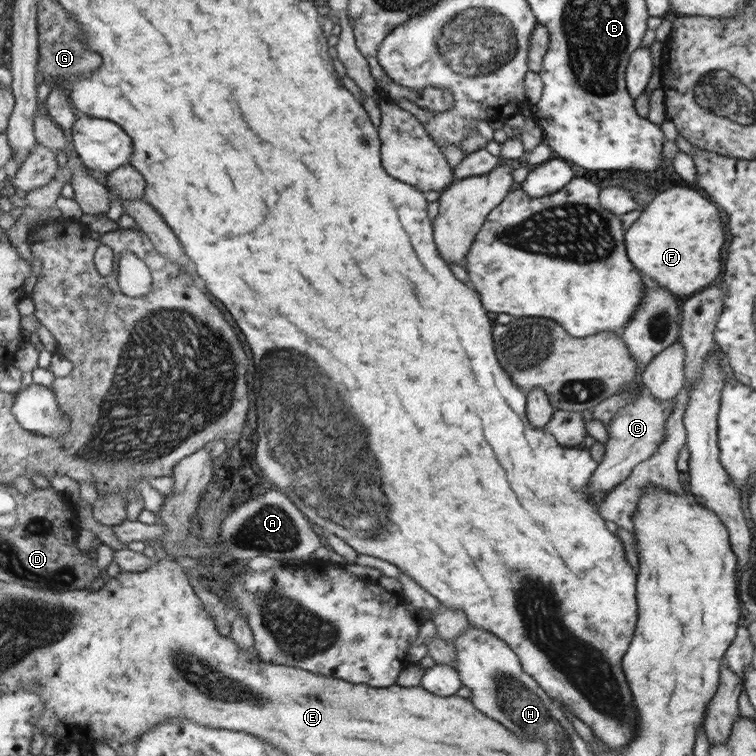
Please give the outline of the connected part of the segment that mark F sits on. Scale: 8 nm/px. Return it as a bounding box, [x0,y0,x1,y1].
[627,186,723,297]

